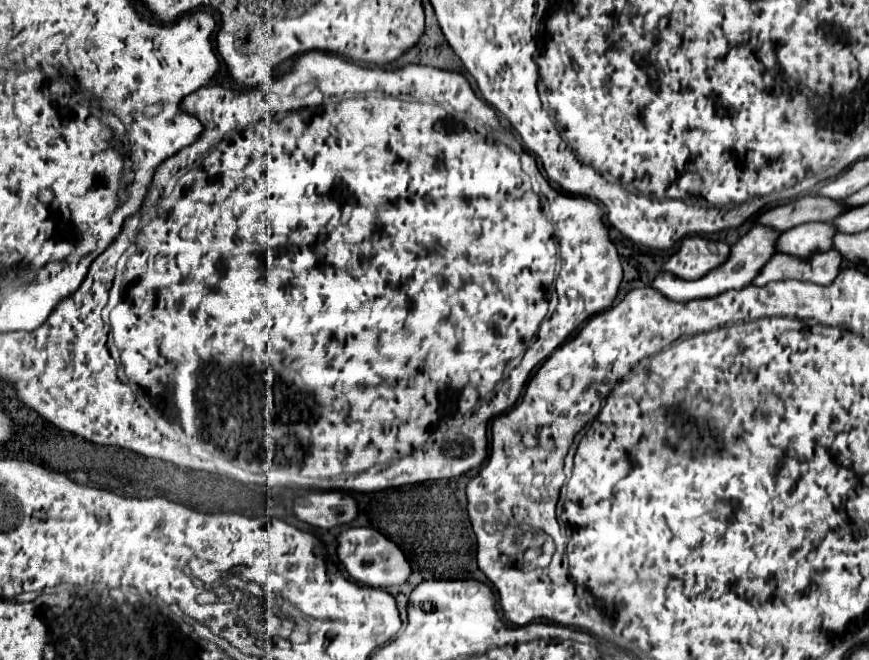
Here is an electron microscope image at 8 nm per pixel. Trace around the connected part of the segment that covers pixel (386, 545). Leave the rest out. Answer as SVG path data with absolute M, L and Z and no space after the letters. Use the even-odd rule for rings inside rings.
M351 527L347 531L343 531L337 539L337 555L341 559L341 563L345 565L347 573L351 575L353 581L367 585L367 587L397 587L403 585L409 577L411 577L411 563L405 557L405 553L393 543L389 541L385 535L381 535L375 529L367 529L367 527Z

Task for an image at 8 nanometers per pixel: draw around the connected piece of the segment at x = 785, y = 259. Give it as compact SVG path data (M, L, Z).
M829 249L823 253L815 253L811 257L791 257L787 253L777 253L755 277L753 285L767 285L771 281L785 279L801 279L817 285L831 285L841 269L841 253L837 249Z

